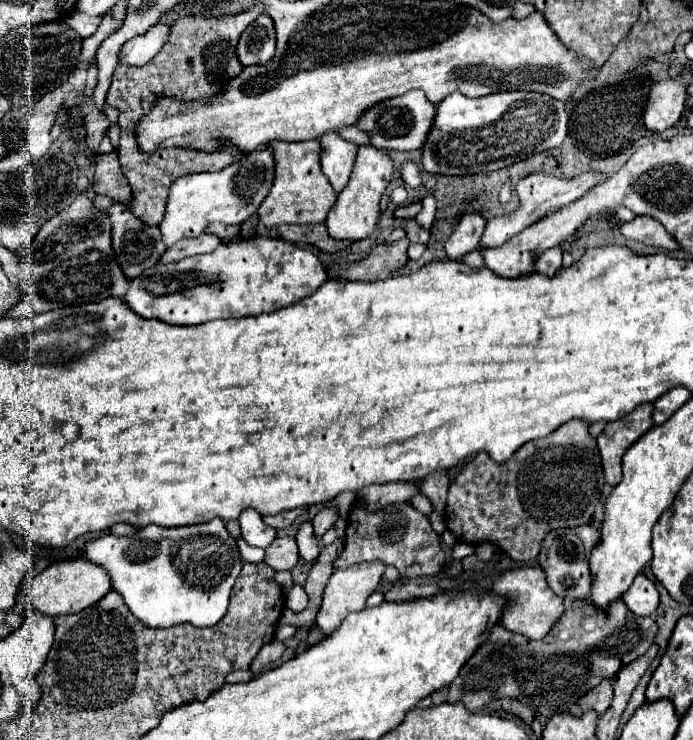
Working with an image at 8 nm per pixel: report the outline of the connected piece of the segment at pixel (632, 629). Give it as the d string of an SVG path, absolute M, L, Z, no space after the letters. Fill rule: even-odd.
M573 600L561 620L551 628L549 636L541 640L529 640L495 624L489 638L477 648L449 686L447 702L461 702L469 712L479 712L493 700L517 698L535 714L551 718L553 714L569 712L569 708L603 678L613 678L623 666L643 656L653 644L655 634L655 620L635 616L623 600L613 602L607 612L593 610L585 600ZM583 612L595 614L593 630L583 628Z

